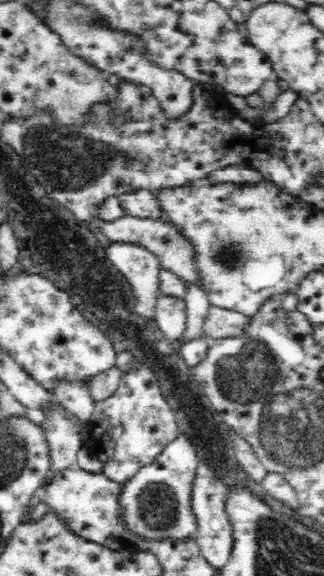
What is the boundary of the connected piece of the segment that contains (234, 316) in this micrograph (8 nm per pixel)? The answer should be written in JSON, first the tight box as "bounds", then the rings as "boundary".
{"bounds":[204,306,254,340],"boundary":[[[211,306],[206,317],[204,330],[207,340],[224,337],[241,337],[252,323],[254,316],[234,309]]]}

